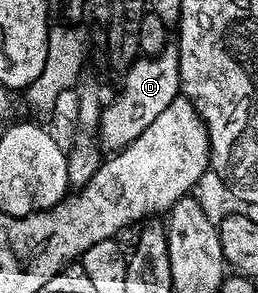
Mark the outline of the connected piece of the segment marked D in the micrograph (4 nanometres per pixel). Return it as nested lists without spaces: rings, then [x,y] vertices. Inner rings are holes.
[[[166,49],[159,55],[141,57],[134,62],[128,71],[124,72],[125,84],[121,92],[113,100],[106,102],[101,109],[101,121],[99,124],[99,143],[106,152],[116,153],[126,147],[171,101],[175,101],[181,95],[181,74],[177,64],[176,50]]]

